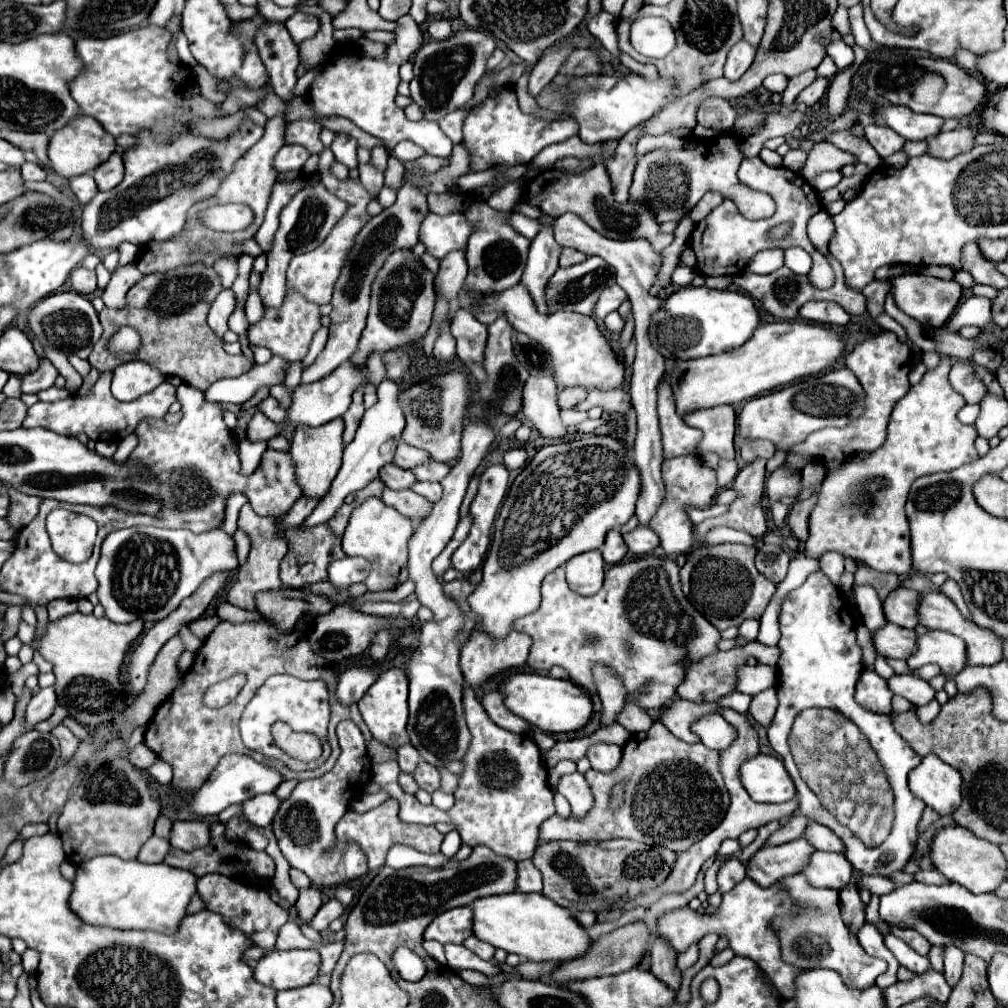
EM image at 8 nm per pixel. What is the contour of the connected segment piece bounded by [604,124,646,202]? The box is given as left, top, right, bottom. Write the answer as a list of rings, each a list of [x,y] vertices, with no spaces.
[[[638,124],[636,128],[632,128],[624,138],[618,140],[616,152],[604,160],[612,184],[614,184],[614,196],[616,202],[626,202],[628,200],[628,190],[632,184],[632,172],[638,164],[638,156],[636,156],[636,142],[644,136],[644,124]]]

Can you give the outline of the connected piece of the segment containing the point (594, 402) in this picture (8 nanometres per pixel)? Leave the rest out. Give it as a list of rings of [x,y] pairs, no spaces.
[[[620,388],[618,390],[608,390],[608,392],[590,390],[588,398],[584,402],[580,402],[574,410],[590,410],[592,406],[602,406],[606,412],[624,414],[630,408],[630,396]]]

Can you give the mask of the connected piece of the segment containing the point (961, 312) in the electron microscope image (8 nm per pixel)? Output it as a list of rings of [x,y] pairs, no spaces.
[[[972,296],[964,304],[958,306],[954,316],[946,324],[946,328],[950,328],[950,330],[960,330],[962,326],[980,326],[980,328],[986,328],[988,324],[992,324],[990,306],[992,306],[992,302],[988,298]]]

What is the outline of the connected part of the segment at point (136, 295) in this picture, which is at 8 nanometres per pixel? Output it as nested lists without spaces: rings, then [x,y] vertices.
[[[202,262],[144,276],[128,290],[124,308],[104,308],[100,312],[104,334],[96,342],[88,362],[92,364],[92,368],[98,370],[98,374],[113,371],[124,362],[120,360],[120,356],[109,351],[106,370],[106,340],[110,340],[110,336],[118,330],[118,326],[126,324],[136,328],[138,334],[142,334],[140,352],[138,356],[134,354],[132,360],[146,362],[164,376],[178,376],[182,378],[184,384],[190,384],[202,392],[208,390],[220,378],[242,376],[254,366],[252,360],[248,360],[248,356],[244,354],[240,356],[226,354],[222,348],[222,340],[216,338],[210,326],[206,324],[210,304],[222,290],[224,288],[220,284],[220,276],[216,276],[212,266],[206,266]]]

